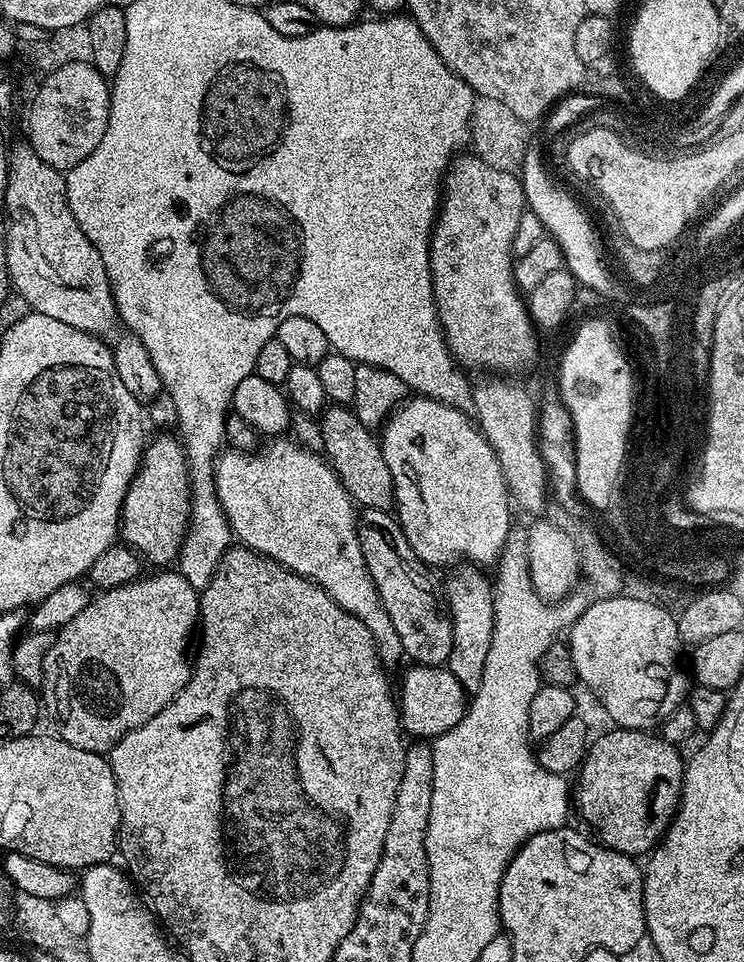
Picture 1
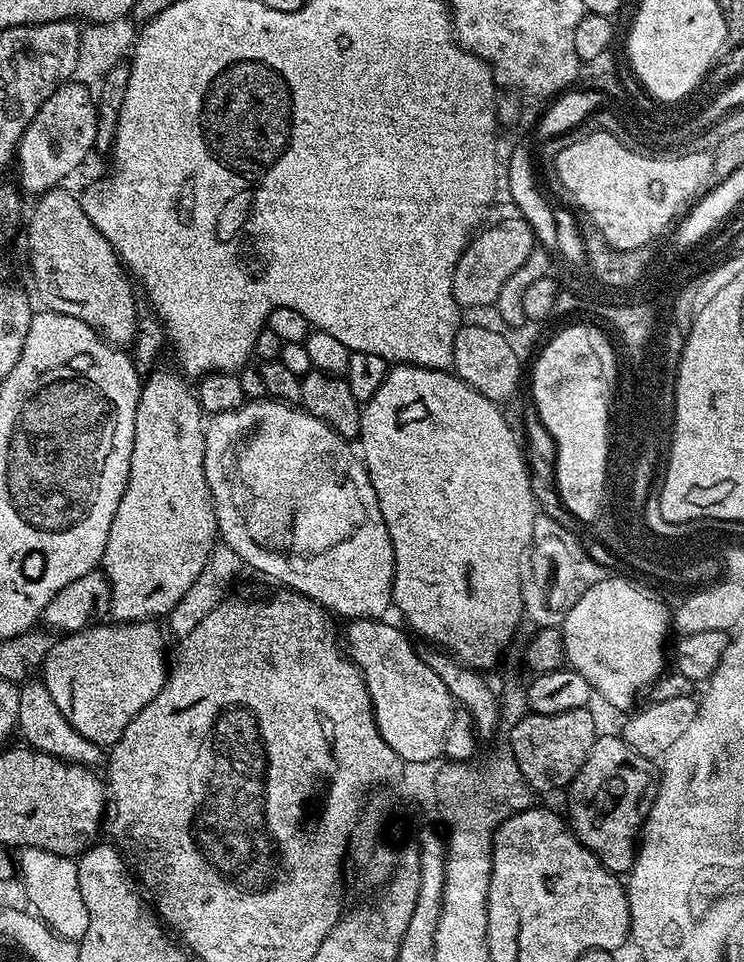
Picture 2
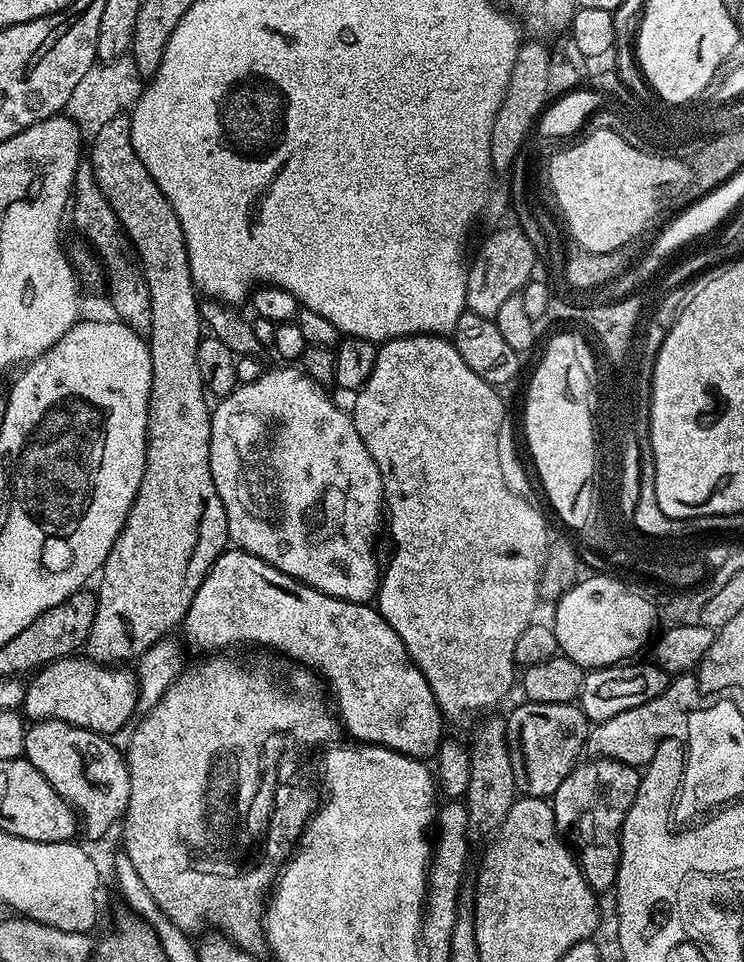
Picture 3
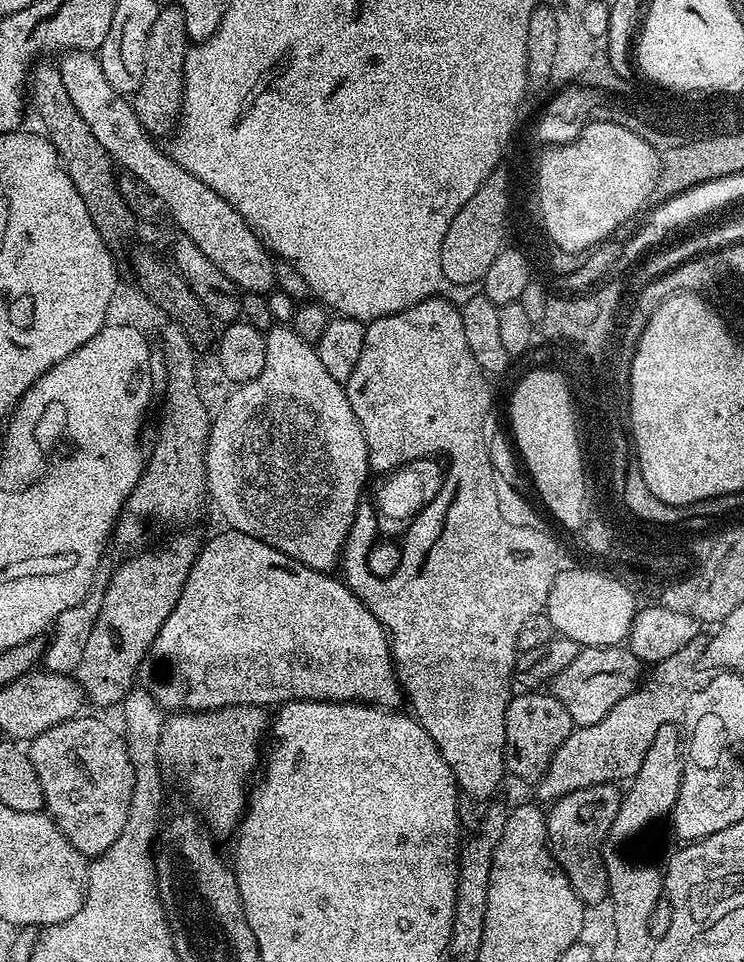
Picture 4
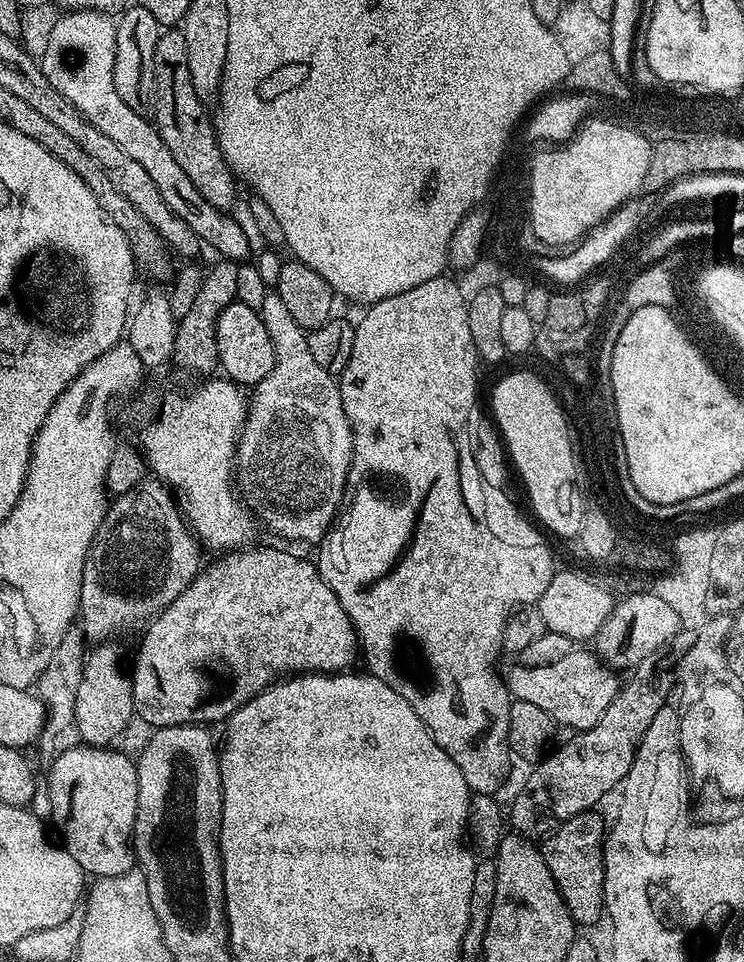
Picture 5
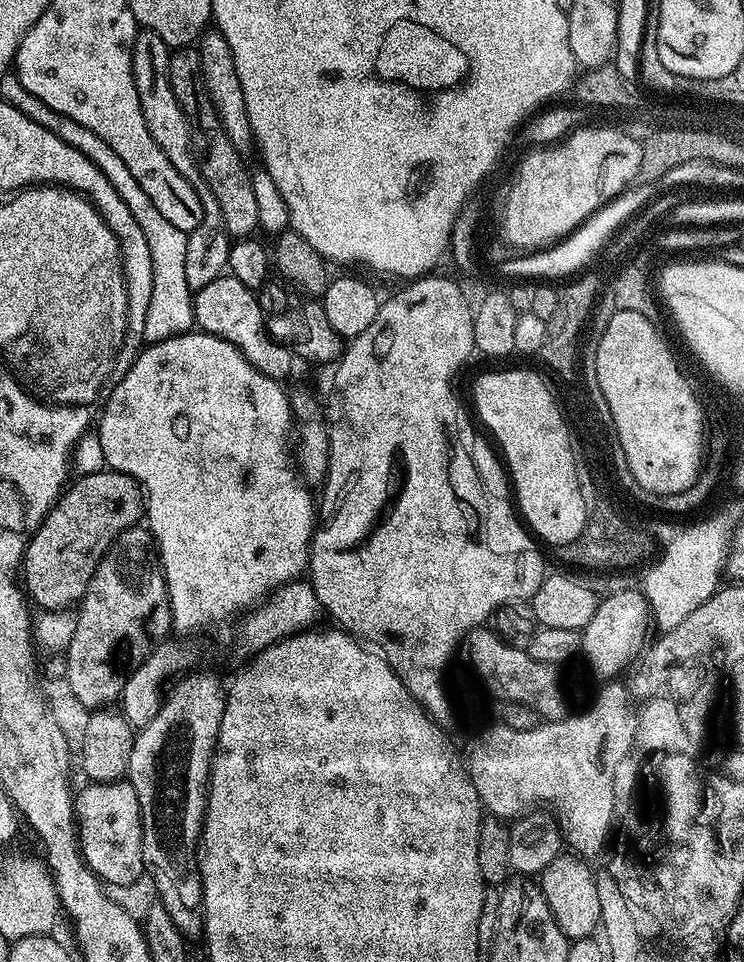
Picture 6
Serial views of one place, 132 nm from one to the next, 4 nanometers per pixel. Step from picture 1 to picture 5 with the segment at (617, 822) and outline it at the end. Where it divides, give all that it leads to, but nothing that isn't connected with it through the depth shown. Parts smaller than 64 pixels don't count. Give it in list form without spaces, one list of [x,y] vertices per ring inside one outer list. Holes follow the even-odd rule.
[[[589,810],[574,818],[564,820],[556,825],[554,831],[542,844],[544,861],[558,886],[558,894],[562,894],[562,902],[566,906],[566,910],[570,910],[570,918],[578,926],[589,926],[606,915],[604,911],[604,837],[606,824],[600,821],[598,813],[599,811]]]

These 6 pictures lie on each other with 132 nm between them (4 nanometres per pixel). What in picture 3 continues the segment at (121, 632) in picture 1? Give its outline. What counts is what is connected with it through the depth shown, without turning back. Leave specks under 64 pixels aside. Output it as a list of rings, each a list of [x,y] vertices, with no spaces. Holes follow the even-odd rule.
[[[71,654],[63,656],[45,664],[33,675],[32,681],[27,681],[24,690],[24,703],[22,712],[25,717],[55,718],[65,720],[67,724],[74,724],[78,728],[92,728],[95,732],[112,734],[115,728],[124,724],[128,711],[133,710],[137,703],[137,681],[131,671],[124,666],[109,666],[97,662],[84,654]]]

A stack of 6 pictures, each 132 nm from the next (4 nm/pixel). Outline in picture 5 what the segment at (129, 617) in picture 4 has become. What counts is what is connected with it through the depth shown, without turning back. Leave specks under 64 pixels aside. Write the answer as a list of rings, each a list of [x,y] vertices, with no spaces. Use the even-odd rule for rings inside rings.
[[[101,643],[93,654],[87,657],[78,689],[76,726],[83,743],[93,748],[107,748],[115,745],[123,737],[127,724],[134,717],[132,706],[132,677],[120,665],[120,652],[115,643]]]

